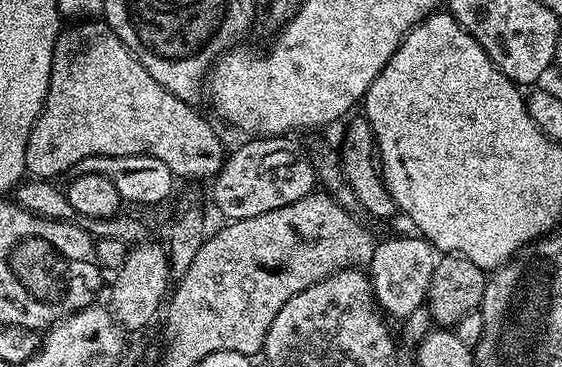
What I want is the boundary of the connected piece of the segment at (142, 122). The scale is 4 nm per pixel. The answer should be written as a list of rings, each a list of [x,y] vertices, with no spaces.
[[[76,22],[68,27],[56,39],[48,93],[26,142],[24,171],[29,177],[55,181],[55,176],[68,171],[71,173],[91,156],[158,158],[166,162],[166,166],[170,166],[173,177],[185,176],[188,182],[207,181],[220,173],[226,159],[226,147],[220,141],[219,134],[212,129],[211,119],[208,121],[206,117],[199,116],[189,101],[170,94],[166,86],[158,86],[158,82],[154,82],[154,78],[146,74],[146,66],[142,66],[142,62],[138,62],[138,58],[130,54],[122,38],[118,38],[118,34],[114,34],[114,30],[106,22]]]

